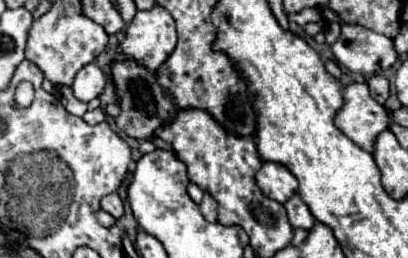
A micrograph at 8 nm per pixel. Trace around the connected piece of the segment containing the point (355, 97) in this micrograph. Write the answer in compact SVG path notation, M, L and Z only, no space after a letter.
M351 82L345 86L343 108L335 114L335 126L363 150L371 152L371 140L383 128L389 128L389 116L383 106L371 100L365 82Z

